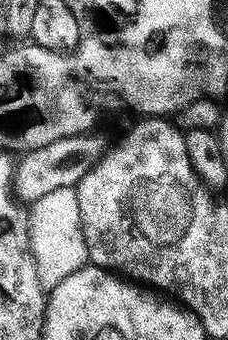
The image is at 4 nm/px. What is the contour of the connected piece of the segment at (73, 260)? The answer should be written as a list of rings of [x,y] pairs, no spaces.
[[[62,189],[42,197],[42,201],[31,204],[30,241],[34,249],[34,261],[38,261],[38,277],[42,277],[44,290],[52,292],[62,285],[66,277],[74,277],[81,269],[89,266],[88,246],[82,229],[82,213],[78,209],[78,197],[73,189]]]

